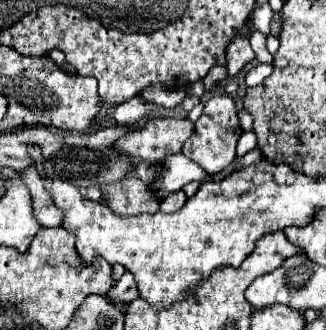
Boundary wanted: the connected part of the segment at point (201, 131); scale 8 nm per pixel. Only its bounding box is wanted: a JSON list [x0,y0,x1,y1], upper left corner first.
[183,95,241,175]

